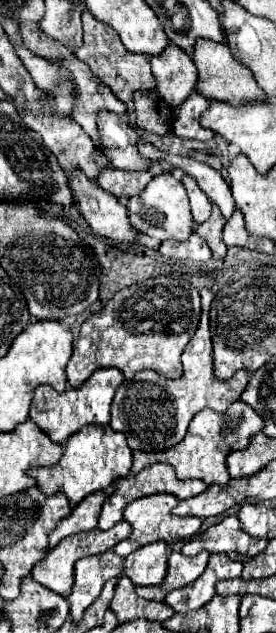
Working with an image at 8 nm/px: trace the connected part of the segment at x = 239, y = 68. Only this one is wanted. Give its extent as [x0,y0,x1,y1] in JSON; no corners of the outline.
[193,39,257,105]

